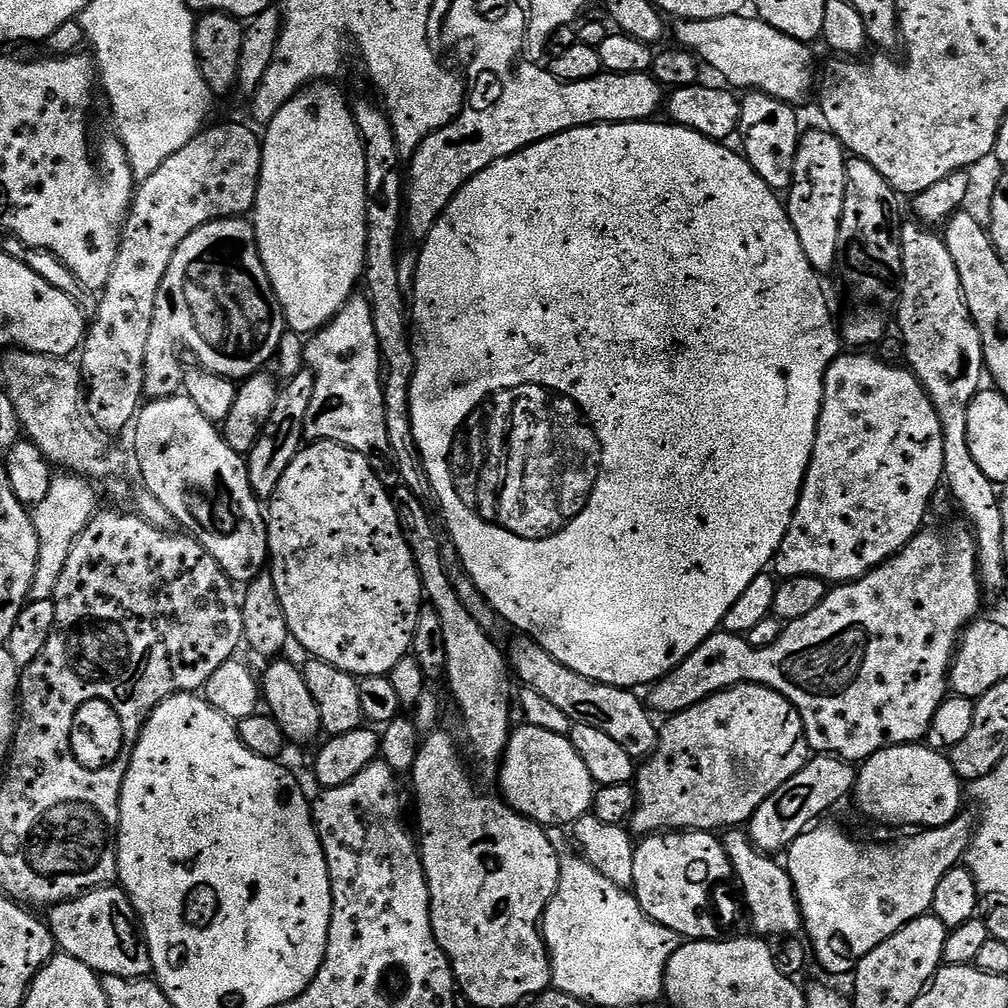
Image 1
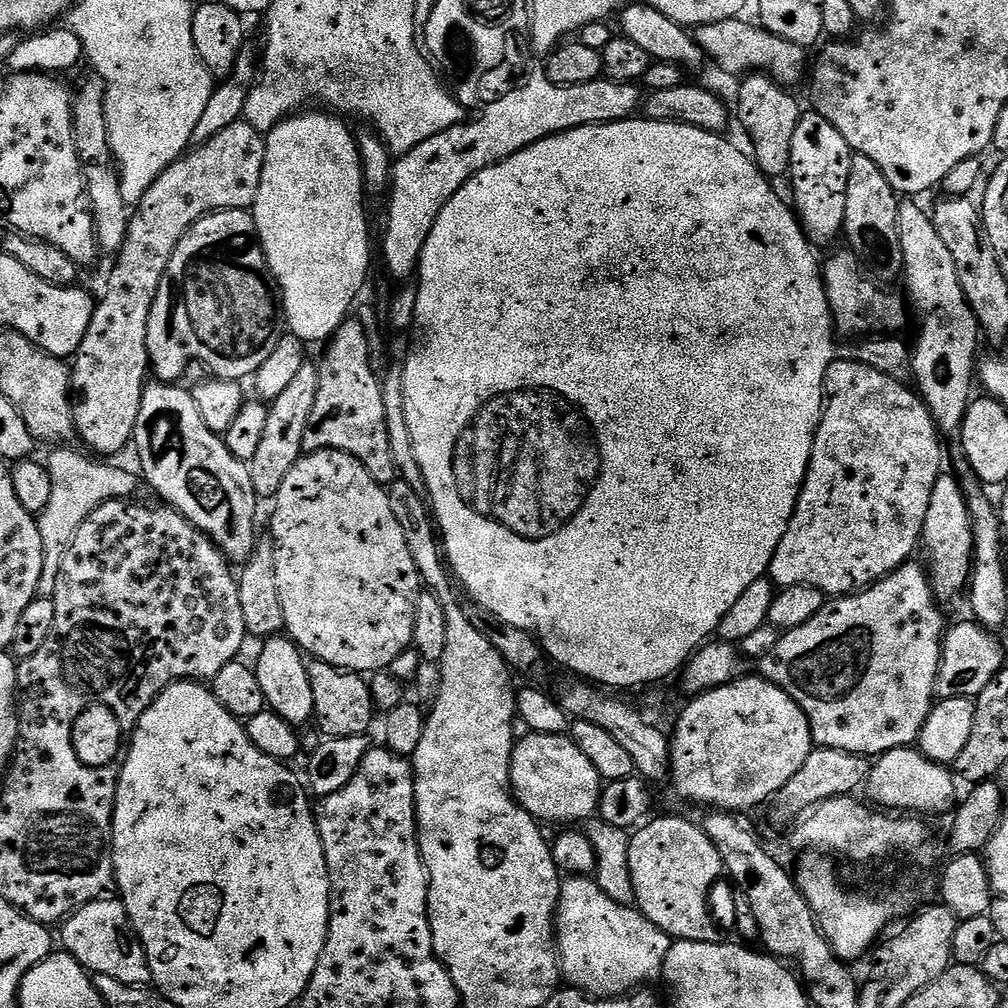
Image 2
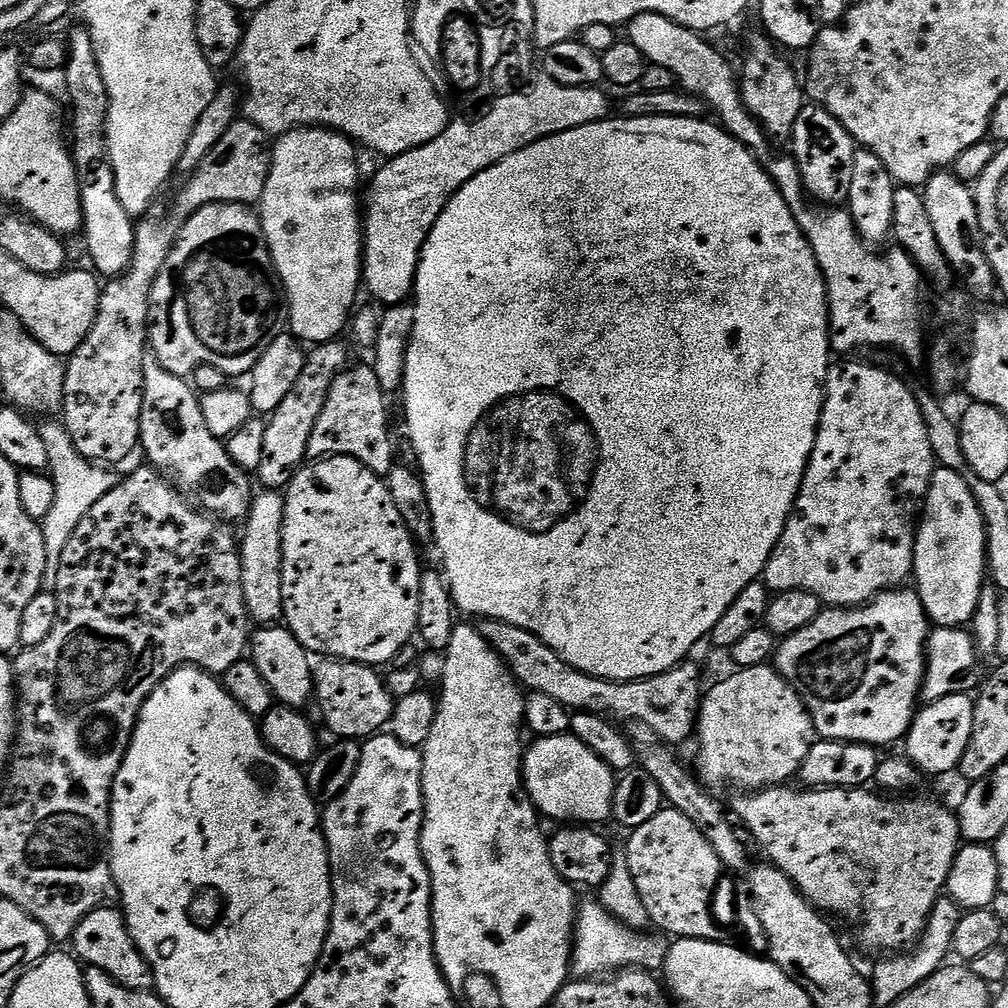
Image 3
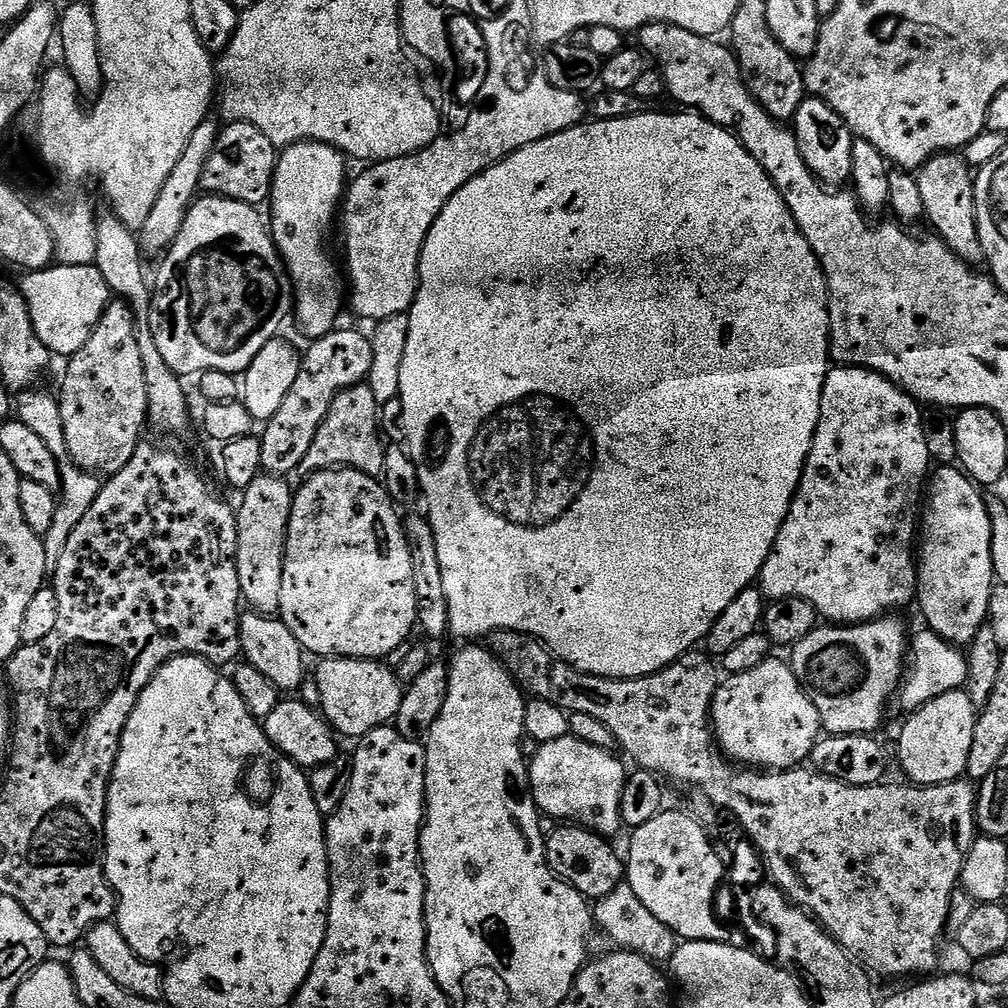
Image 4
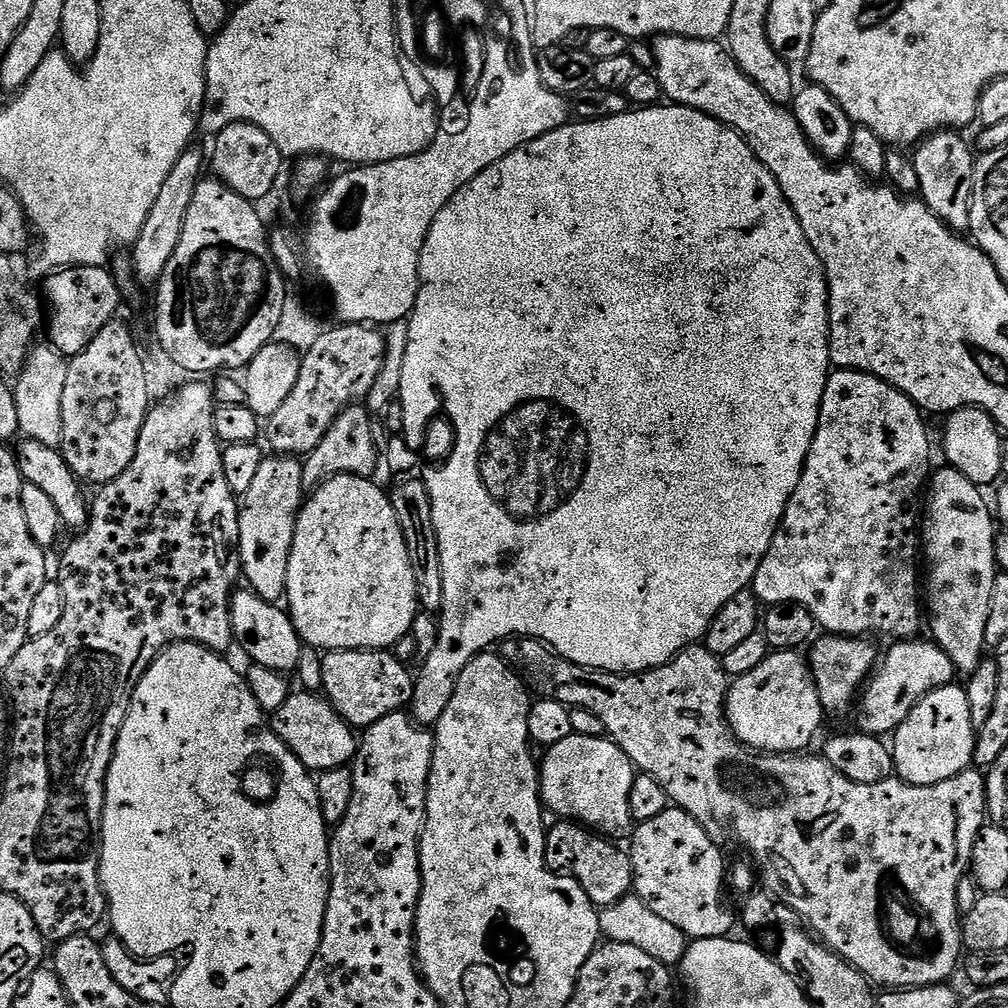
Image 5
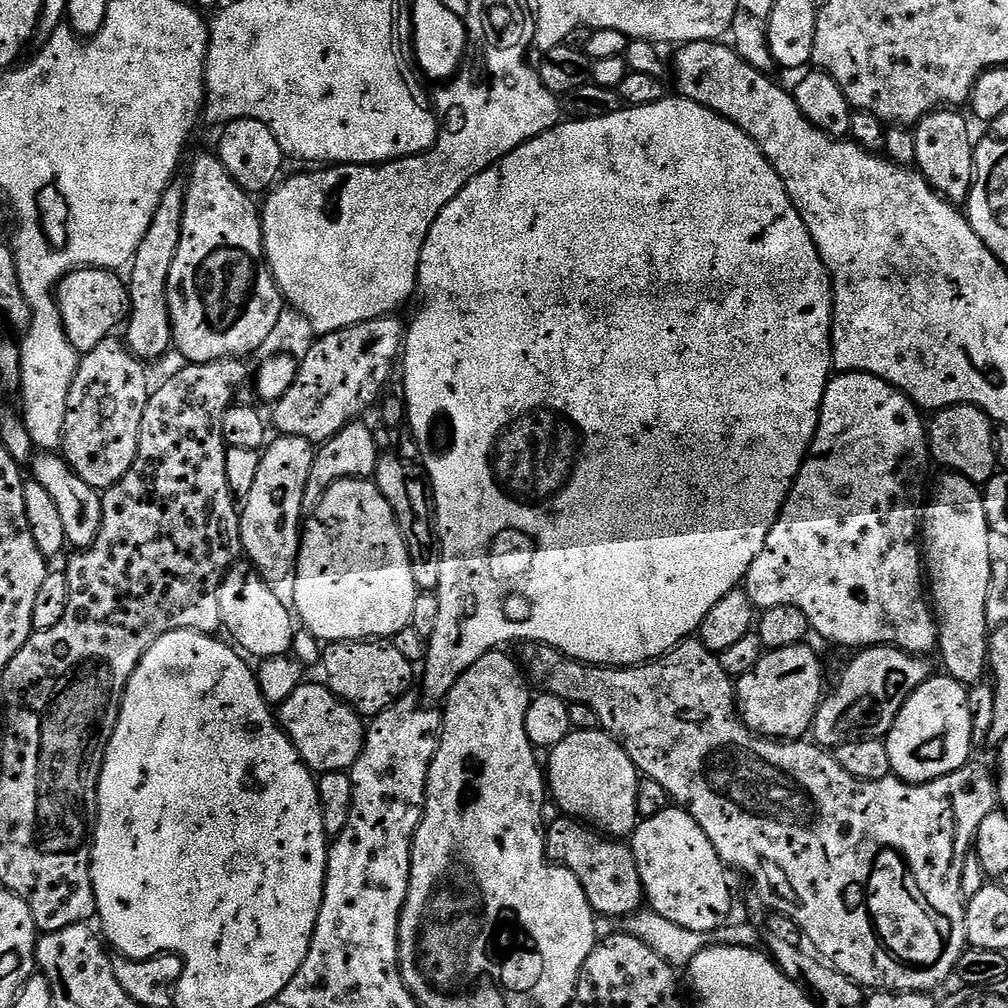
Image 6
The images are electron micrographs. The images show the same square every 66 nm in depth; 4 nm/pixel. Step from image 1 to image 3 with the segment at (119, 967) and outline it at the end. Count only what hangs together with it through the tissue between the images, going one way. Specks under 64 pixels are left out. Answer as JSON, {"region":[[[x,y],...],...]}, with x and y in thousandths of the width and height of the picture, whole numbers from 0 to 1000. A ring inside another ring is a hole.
{"region":[[[111,900],[95,901],[85,911],[81,911],[69,934],[70,939],[75,939],[74,947],[87,960],[101,962],[109,971],[116,972],[122,980],[128,980],[134,984],[146,984],[153,976],[151,957],[143,951],[139,941],[131,934],[122,904],[118,900]]]}

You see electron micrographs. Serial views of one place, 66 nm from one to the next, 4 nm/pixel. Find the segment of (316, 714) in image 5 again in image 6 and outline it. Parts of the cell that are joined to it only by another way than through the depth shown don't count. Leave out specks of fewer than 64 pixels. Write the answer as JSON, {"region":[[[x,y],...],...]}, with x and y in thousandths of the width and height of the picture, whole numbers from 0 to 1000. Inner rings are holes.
{"region":[[[303,677],[284,692],[284,696],[276,699],[276,717],[282,727],[288,732],[288,736],[296,744],[298,754],[310,763],[311,767],[320,768],[323,766],[345,766],[353,758],[353,753],[361,743],[361,727],[363,725],[362,715],[356,706],[336,694],[329,686],[325,684],[324,678],[309,679]]]}

